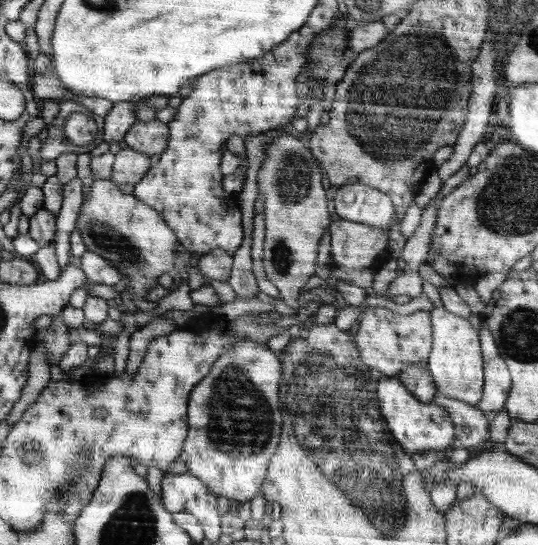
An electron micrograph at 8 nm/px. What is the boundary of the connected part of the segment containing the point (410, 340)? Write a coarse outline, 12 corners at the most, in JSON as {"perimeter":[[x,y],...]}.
{"perimeter":[[368,309],[354,335],[365,365],[428,369],[430,312]]}

